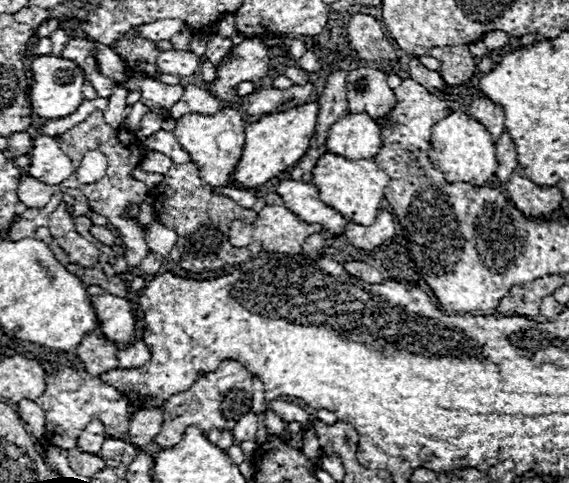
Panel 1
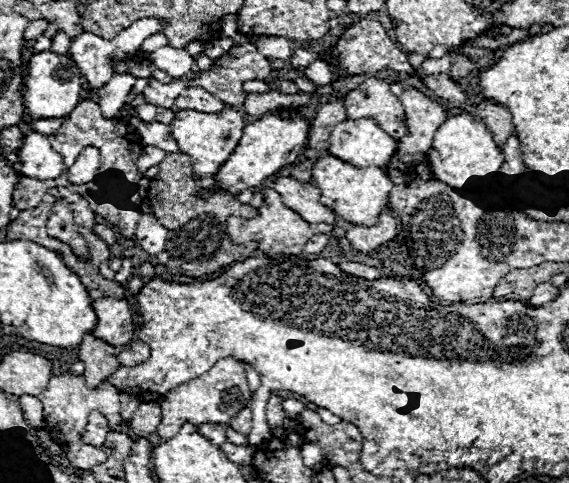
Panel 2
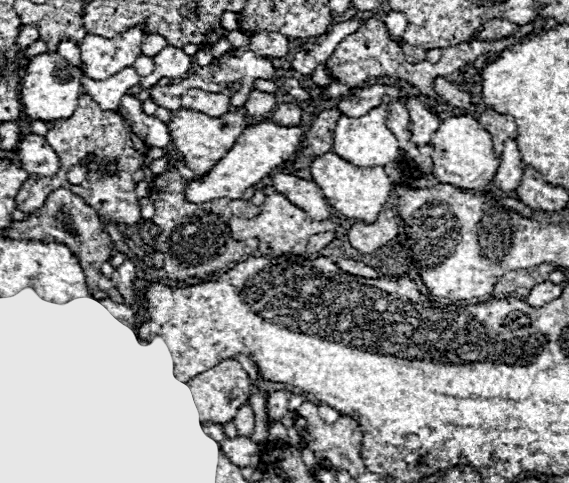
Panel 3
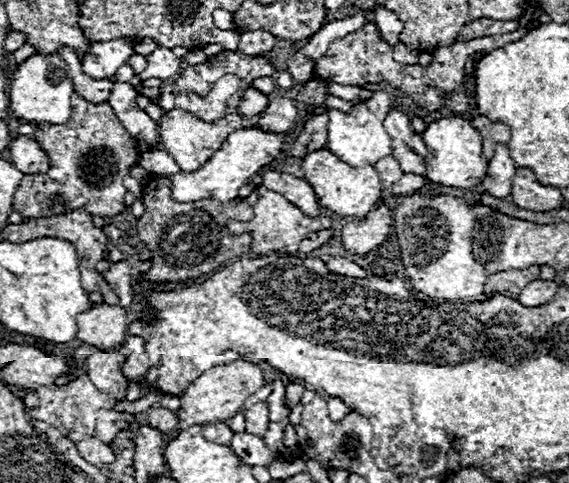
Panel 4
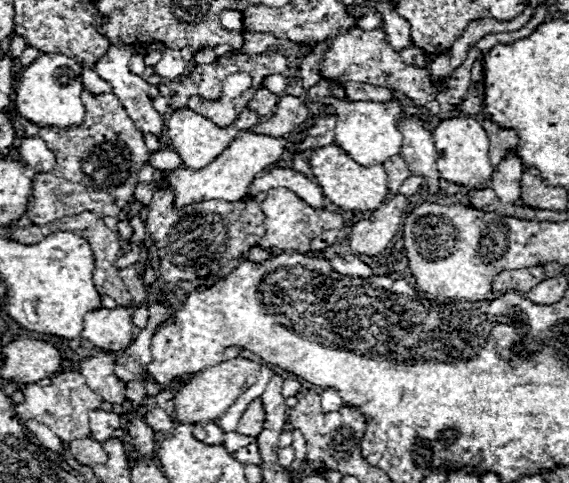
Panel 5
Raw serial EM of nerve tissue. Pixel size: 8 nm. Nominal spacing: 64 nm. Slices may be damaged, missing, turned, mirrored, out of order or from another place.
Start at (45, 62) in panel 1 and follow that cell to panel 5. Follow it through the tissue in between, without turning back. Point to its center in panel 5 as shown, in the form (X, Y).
(50, 93)

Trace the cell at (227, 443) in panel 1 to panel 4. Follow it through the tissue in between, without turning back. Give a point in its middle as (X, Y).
(221, 433)

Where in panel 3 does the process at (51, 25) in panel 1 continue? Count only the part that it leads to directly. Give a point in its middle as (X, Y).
(30, 34)

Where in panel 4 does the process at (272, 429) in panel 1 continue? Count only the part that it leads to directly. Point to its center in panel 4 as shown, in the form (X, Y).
(294, 392)

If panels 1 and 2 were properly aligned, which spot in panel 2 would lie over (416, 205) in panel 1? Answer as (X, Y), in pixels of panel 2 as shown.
(419, 209)

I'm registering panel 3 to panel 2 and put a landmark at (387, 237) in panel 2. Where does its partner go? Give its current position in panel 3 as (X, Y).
(387, 237)

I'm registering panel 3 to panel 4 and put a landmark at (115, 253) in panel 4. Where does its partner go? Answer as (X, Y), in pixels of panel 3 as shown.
(123, 253)

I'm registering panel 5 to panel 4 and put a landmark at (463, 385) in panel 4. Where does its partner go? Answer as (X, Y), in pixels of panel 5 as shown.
(455, 385)

